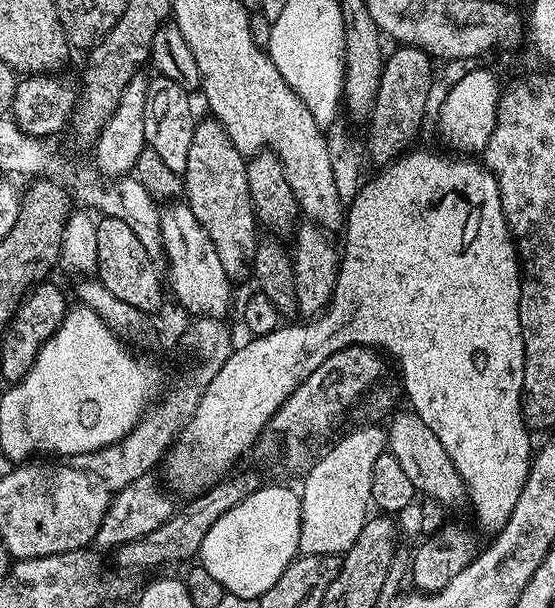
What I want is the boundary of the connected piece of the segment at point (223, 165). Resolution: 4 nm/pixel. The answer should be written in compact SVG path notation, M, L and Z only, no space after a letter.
M206 118L194 123L187 170L183 173L183 200L189 205L191 214L204 224L211 242L215 242L219 262L223 262L223 270L233 282L244 281L250 275L259 239L257 216L253 213L247 186L246 163L246 157L235 150L231 138L227 138L227 130L223 130L219 121Z

